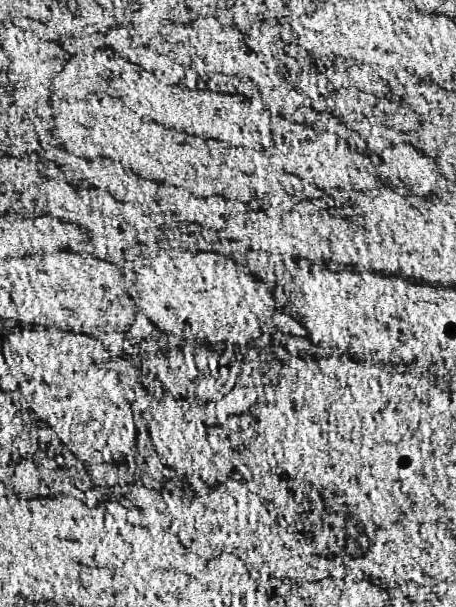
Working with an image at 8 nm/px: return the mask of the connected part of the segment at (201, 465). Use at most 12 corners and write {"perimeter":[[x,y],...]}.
{"perimeter":[[186,400],[150,416],[158,460],[222,486],[234,444]]}

